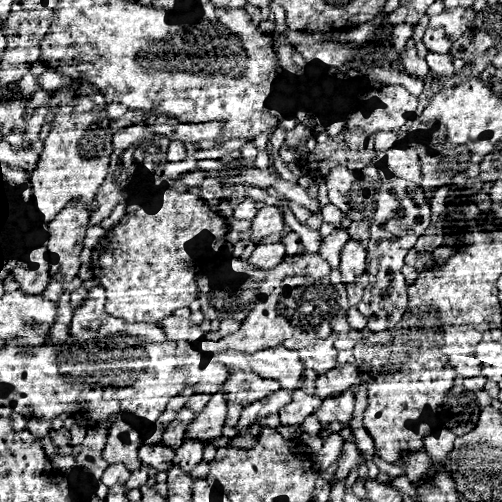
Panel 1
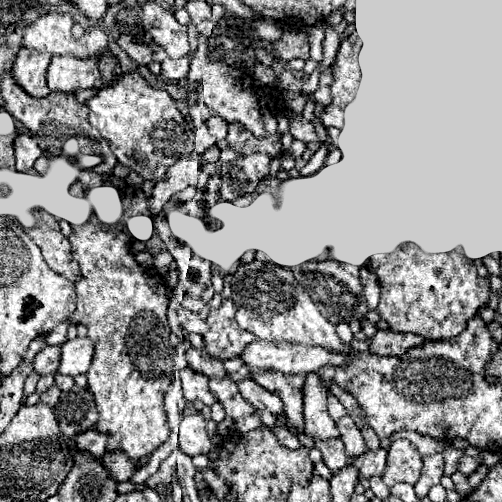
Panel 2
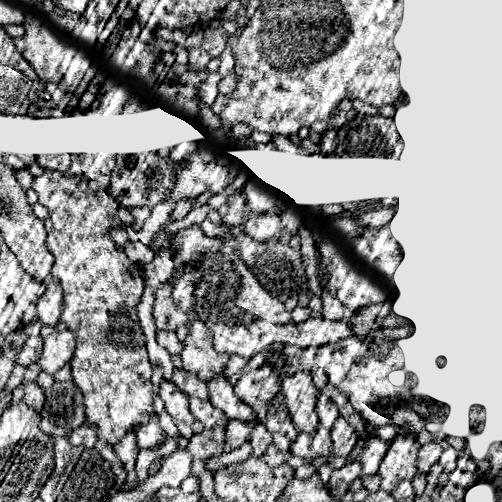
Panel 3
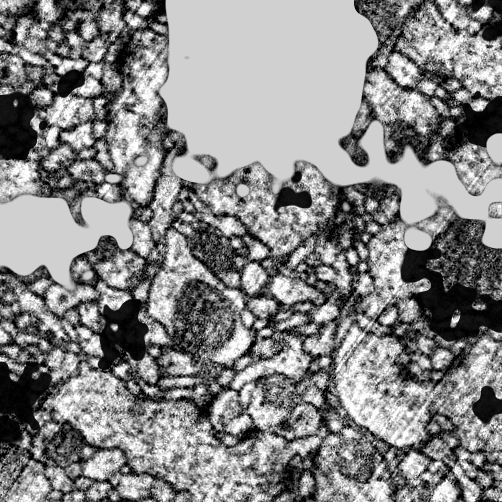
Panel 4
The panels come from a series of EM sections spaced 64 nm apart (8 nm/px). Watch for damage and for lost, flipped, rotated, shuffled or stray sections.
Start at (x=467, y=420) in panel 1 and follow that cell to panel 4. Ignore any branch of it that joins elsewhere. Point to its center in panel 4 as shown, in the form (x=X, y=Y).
(x=57, y=443)

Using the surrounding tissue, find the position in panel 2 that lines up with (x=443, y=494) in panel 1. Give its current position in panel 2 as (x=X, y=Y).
(x=75, y=497)

